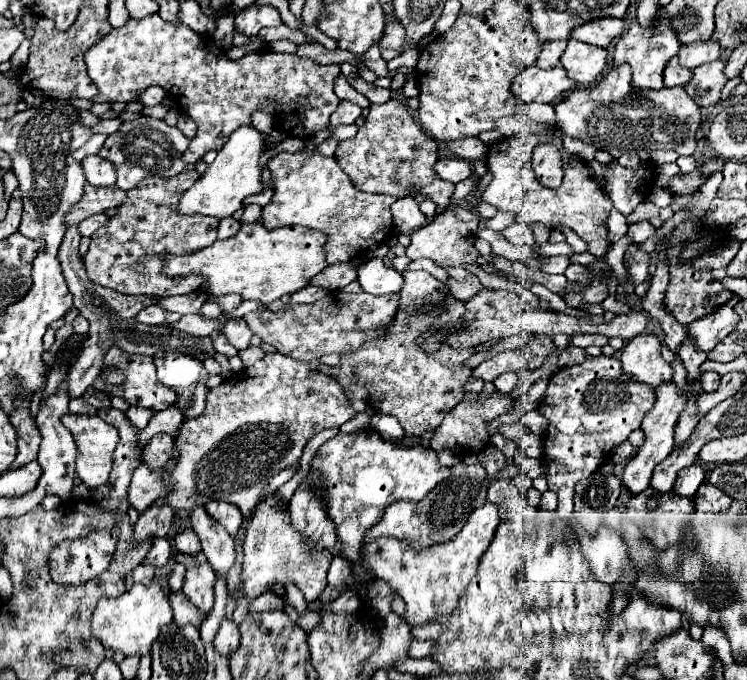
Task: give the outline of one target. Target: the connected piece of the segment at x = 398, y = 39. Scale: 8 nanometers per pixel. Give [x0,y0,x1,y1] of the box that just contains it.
[379,18,405,50]

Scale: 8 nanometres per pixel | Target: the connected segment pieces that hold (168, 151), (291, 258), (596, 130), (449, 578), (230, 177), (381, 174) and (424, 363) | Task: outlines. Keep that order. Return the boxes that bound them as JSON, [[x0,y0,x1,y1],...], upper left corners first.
[[99,116,191,190],[163,222,325,304],[555,66,701,160],[363,502,499,626],[177,126,265,218],[335,98,455,210],[321,272,477,436]]

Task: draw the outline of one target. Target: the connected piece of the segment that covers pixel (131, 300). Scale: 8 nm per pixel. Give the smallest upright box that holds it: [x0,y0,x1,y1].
[59,226,215,398]

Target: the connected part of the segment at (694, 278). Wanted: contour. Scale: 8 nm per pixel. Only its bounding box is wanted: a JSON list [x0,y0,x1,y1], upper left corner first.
[665,246,731,324]

